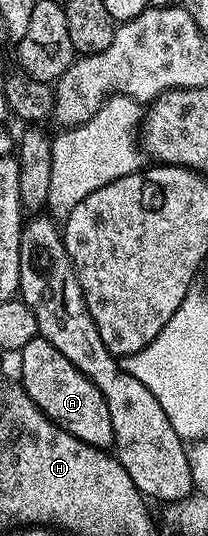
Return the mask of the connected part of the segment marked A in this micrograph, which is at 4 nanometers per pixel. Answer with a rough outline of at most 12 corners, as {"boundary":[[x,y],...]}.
{"boundary":[[42,336],[19,384],[58,427],[105,451],[102,391]]}

